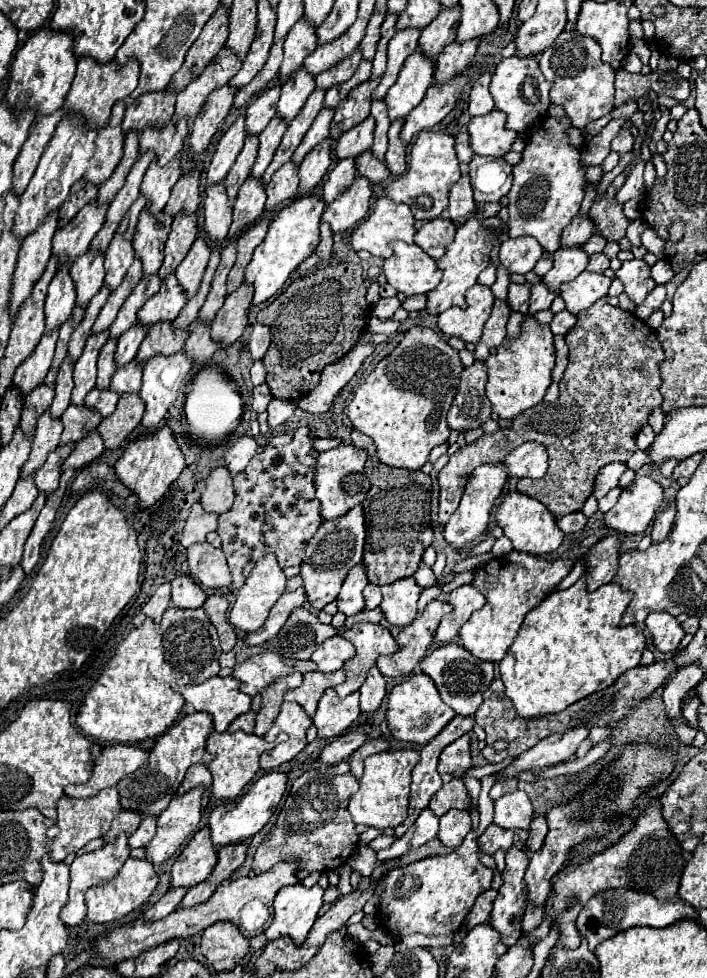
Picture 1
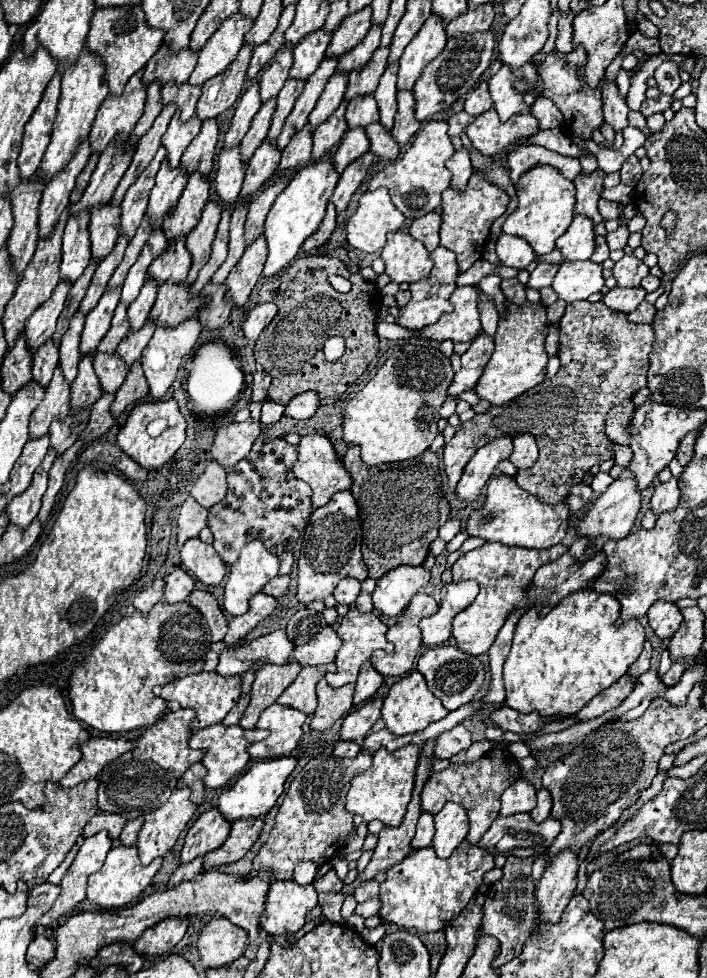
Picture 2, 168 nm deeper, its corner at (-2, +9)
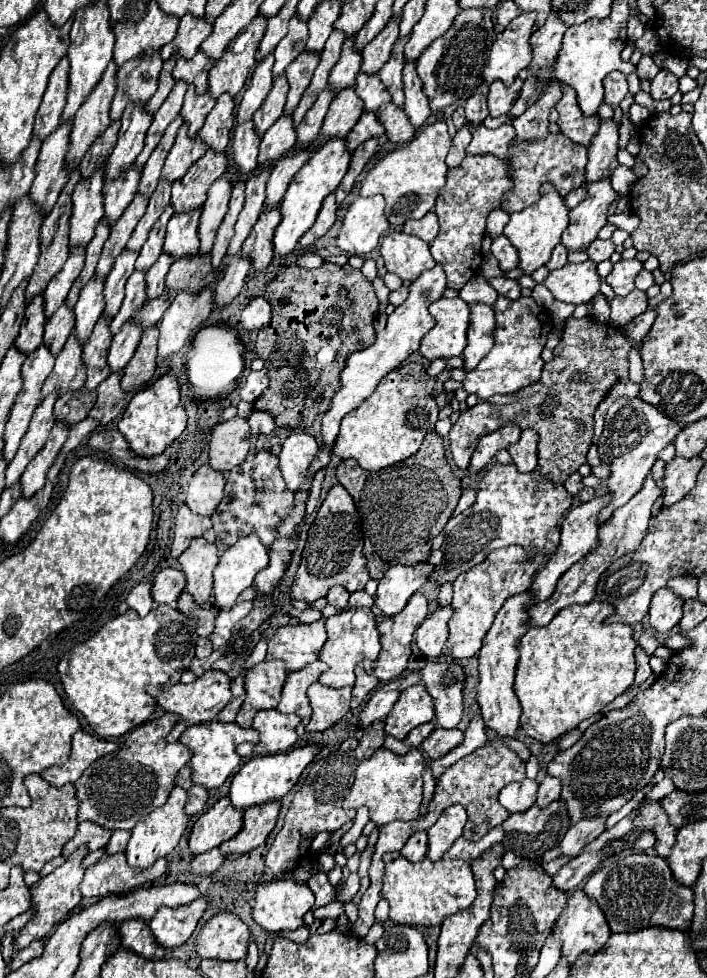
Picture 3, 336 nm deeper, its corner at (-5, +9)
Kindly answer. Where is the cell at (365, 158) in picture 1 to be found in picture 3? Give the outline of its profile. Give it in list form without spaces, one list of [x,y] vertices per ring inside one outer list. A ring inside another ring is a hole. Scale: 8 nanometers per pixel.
[[[391,102],[385,104],[385,106],[377,112],[377,118],[379,118],[379,122],[381,122],[383,128],[385,128],[387,140],[393,142],[393,144],[405,144],[405,142],[409,142],[409,140],[415,136],[415,130],[413,130],[413,126],[409,124],[409,118],[407,118],[407,114],[403,112],[403,108],[393,106]]]

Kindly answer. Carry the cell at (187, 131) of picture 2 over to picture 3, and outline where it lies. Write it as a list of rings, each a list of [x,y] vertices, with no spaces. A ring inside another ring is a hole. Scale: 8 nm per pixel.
[[[193,86],[187,88],[185,102],[183,102],[183,108],[179,114],[183,118],[183,124],[187,124],[187,128],[189,128],[189,138],[197,136],[197,130],[205,122],[205,116],[211,112],[213,104],[215,104],[215,100],[209,96],[209,92],[197,96]]]

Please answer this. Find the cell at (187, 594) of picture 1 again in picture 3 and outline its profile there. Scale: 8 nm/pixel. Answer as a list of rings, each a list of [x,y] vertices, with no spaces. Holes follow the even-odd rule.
[[[175,568],[159,570],[153,580],[153,600],[157,604],[177,604],[179,594],[185,590],[185,574]]]

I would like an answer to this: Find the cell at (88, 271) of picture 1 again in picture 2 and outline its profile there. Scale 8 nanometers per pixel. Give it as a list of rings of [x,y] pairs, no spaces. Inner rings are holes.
[[[104,204],[102,208],[94,208],[90,212],[90,240],[92,240],[92,256],[102,260],[106,254],[112,252],[116,238],[118,238],[118,206]]]

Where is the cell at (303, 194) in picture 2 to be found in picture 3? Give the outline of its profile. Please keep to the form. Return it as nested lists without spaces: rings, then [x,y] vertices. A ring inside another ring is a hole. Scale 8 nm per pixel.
[[[333,138],[329,142],[325,142],[311,158],[309,162],[295,174],[295,178],[291,180],[283,200],[281,200],[281,222],[275,230],[273,236],[273,248],[275,248],[275,256],[287,256],[293,252],[293,248],[297,246],[299,238],[313,226],[313,222],[317,220],[317,214],[321,210],[321,202],[325,200],[325,196],[329,196],[341,182],[341,178],[347,172],[351,154],[345,148],[345,140]]]

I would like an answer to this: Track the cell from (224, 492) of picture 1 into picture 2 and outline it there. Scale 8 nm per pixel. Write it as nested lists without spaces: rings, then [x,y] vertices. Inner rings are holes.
[[[210,462],[206,472],[196,480],[190,490],[190,496],[202,506],[212,508],[226,496],[226,470],[218,462]]]

